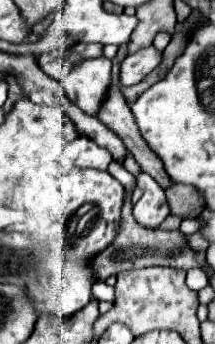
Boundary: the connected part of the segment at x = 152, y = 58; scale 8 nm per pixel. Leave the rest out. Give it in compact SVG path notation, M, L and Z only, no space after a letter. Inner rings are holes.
M153 46L127 56L121 64L119 84L125 88L139 84L151 70L155 70L159 66L159 60L161 60L161 52L157 52Z

